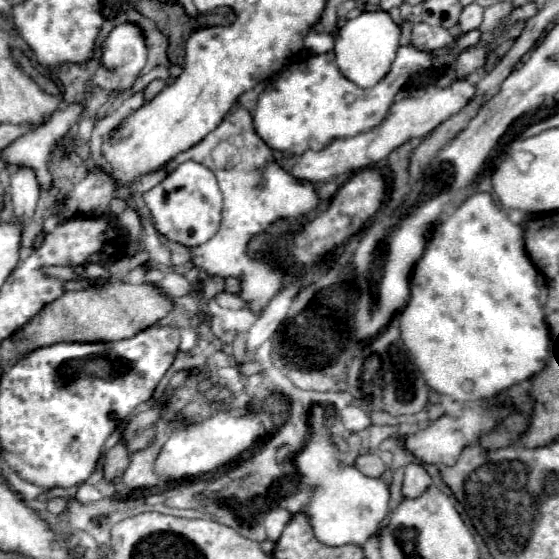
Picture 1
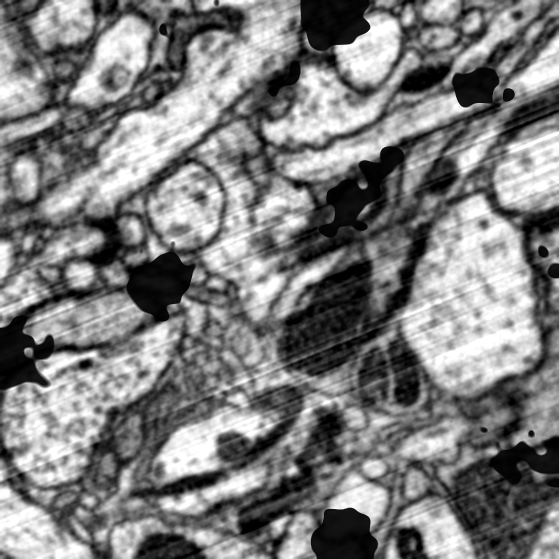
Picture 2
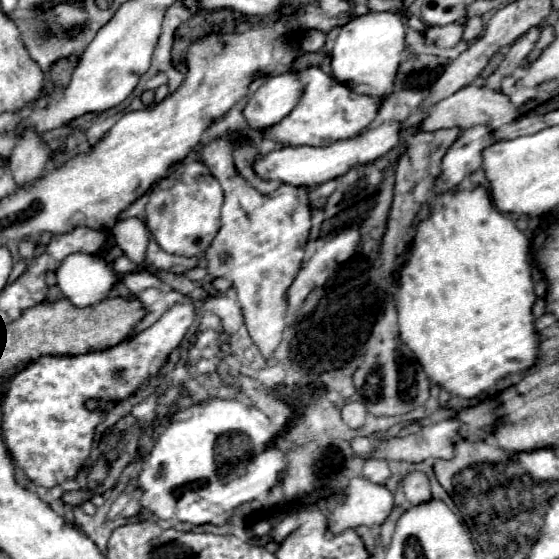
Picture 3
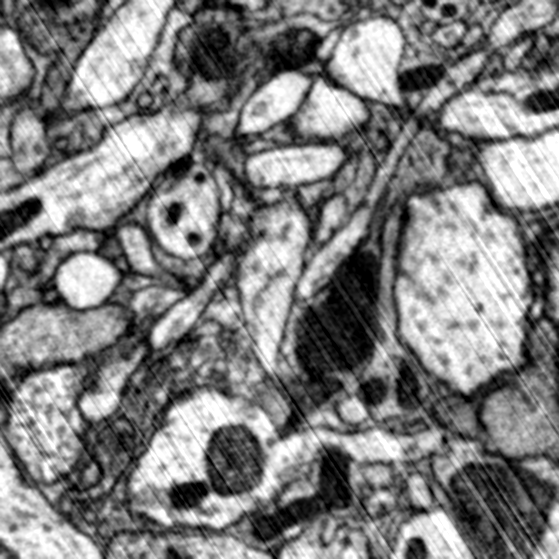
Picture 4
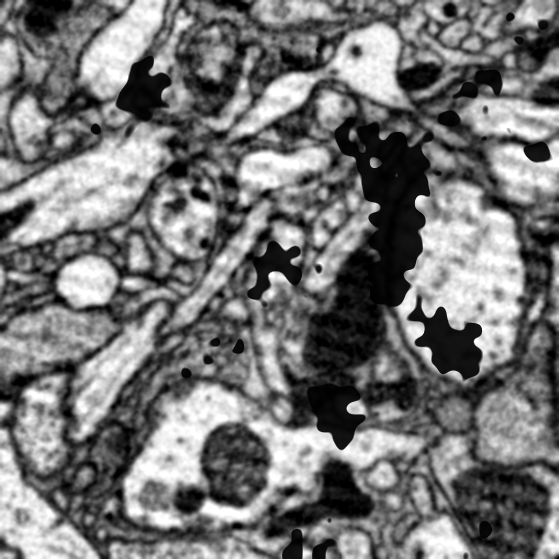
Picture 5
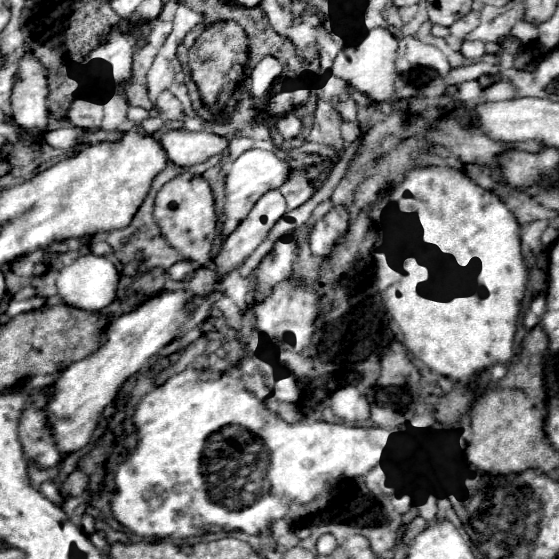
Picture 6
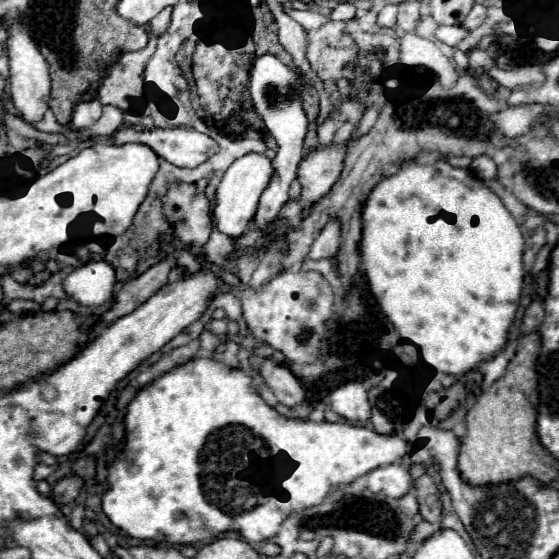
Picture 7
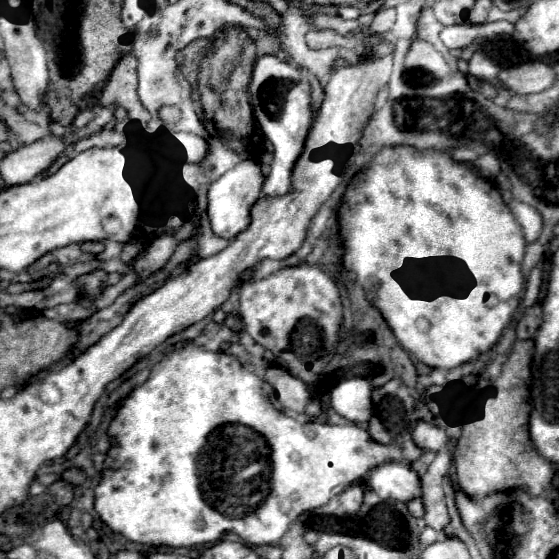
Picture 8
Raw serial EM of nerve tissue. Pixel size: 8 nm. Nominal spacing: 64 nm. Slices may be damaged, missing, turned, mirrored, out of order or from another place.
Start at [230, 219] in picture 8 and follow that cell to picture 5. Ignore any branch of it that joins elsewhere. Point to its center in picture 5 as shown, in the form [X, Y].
[259, 171]

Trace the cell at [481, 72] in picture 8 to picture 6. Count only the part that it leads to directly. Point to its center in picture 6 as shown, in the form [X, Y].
[470, 50]

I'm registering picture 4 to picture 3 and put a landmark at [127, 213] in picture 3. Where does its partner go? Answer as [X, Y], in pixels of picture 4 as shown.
[127, 213]

